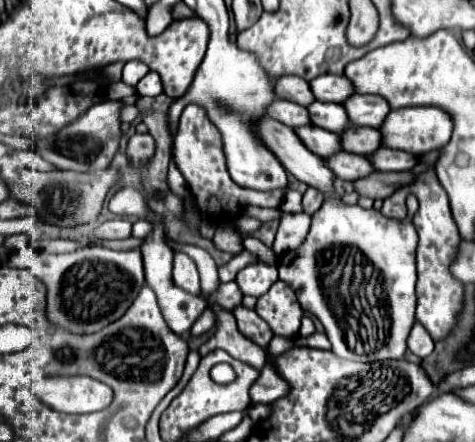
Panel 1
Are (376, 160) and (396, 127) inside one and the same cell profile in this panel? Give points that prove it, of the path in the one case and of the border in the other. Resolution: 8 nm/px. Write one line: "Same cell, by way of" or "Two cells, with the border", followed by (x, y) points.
Two cells, with the border (382, 146), (391, 149), (406, 151), (409, 152), (411, 155), (417, 156)

